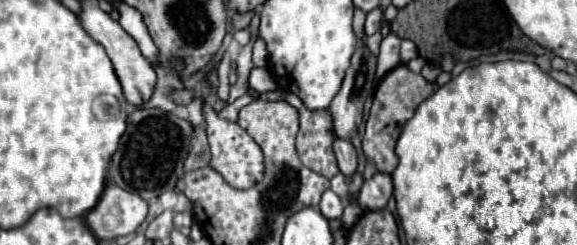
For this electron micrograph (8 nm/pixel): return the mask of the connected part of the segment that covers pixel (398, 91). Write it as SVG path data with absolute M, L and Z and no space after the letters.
M399 64L395 66L391 72L387 72L375 92L373 98L373 106L367 118L367 128L365 128L365 136L363 136L363 152L367 158L371 158L377 166L379 172L391 174L395 170L397 164L397 156L395 156L395 142L399 138L401 128L405 126L405 122L413 116L415 108L433 92L433 84L429 84L421 74L415 74L407 68L407 64Z

